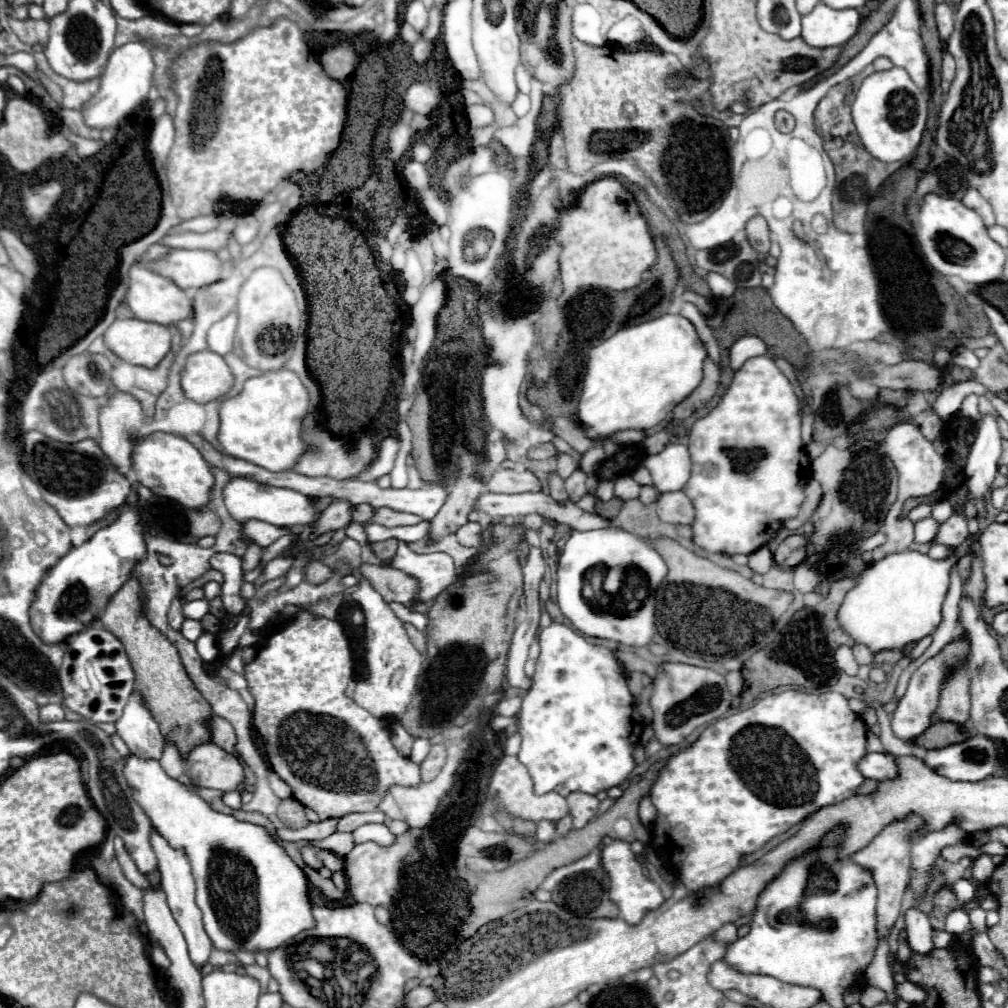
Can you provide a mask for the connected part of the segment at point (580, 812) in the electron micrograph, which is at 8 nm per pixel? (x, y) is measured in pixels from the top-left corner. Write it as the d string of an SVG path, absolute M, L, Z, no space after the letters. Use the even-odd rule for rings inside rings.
M572 792L568 798L570 804L570 816L574 820L574 828L582 828L586 826L598 810L598 798L584 794L584 792Z

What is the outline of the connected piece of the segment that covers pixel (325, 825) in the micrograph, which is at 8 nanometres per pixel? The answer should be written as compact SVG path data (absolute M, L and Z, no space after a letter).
M328 818L328 820L320 820L320 822L310 822L308 826L304 826L300 830L280 828L278 838L292 840L292 842L296 842L296 840L324 840L336 832L336 826L338 826L338 818Z

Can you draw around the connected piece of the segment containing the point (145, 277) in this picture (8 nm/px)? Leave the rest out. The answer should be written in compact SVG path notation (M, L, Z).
M134 266L130 270L130 290L126 296L126 304L136 314L138 320L156 322L162 326L178 324L180 320L192 318L192 302L182 288L178 288L170 278L164 278L144 266Z

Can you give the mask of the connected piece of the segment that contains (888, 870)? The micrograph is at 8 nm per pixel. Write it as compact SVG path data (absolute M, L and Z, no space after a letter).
M910 816L902 822L894 822L886 826L870 846L862 848L852 856L852 862L862 866L866 872L872 874L874 884L878 888L878 908L876 908L876 932L878 938L888 938L898 916L900 916L900 902L906 892L908 880L910 880L910 846L912 846L912 834L922 830L922 820L918 816Z

